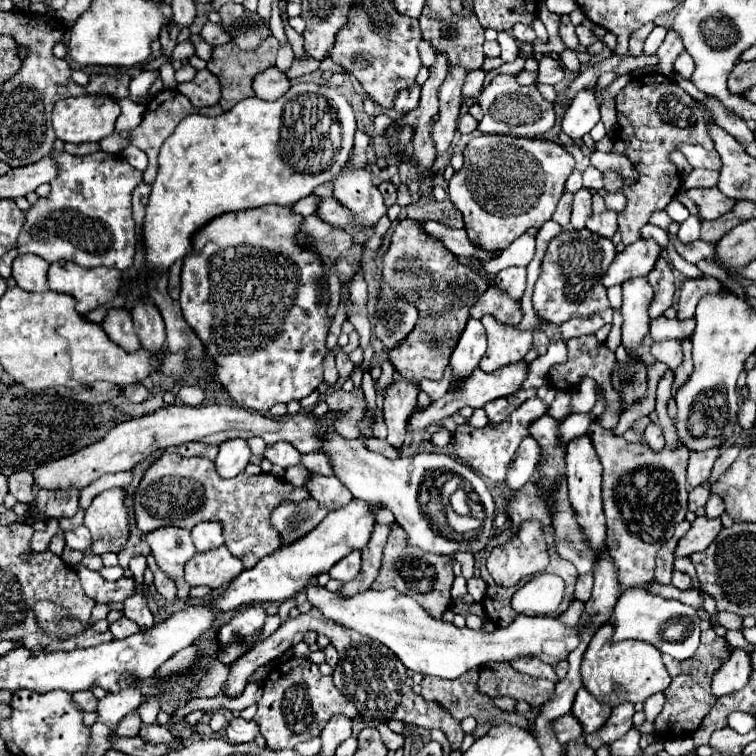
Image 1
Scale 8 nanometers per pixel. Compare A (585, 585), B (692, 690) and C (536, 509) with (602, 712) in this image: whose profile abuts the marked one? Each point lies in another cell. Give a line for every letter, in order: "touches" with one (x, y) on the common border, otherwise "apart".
A: apart
B: apart
C: apart

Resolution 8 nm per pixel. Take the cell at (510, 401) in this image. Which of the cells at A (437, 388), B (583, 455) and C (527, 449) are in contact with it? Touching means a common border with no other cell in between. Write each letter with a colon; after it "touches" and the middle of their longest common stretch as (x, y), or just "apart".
A: apart
B: apart
C: apart

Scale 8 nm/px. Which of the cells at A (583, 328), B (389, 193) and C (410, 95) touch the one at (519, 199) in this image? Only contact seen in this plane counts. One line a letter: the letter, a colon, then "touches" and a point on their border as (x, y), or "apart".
A: apart
B: apart
C: apart

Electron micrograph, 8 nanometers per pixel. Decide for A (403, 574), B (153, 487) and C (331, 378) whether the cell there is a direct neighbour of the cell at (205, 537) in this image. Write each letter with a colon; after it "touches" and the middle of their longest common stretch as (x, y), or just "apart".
A: apart
B: touches (212, 521)
C: apart

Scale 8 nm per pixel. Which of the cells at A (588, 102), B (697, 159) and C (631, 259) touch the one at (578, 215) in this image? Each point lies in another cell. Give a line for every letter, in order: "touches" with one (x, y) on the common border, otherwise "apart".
A: apart
B: apart
C: apart

